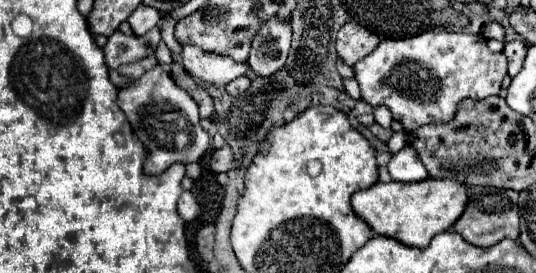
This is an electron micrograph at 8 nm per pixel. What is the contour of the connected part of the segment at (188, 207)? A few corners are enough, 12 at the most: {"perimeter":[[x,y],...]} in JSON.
{"perimeter":[[184,192],[178,202],[178,214],[192,222],[200,214],[200,206],[192,192]]}

